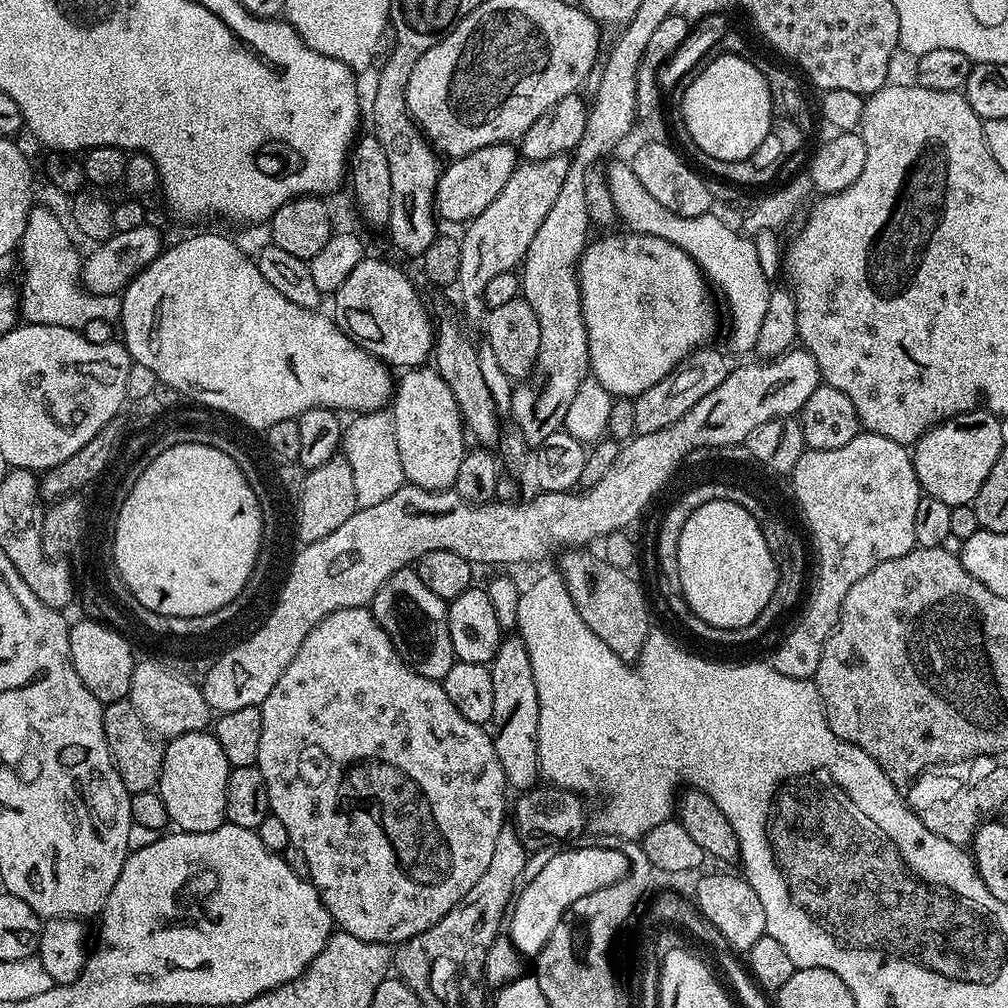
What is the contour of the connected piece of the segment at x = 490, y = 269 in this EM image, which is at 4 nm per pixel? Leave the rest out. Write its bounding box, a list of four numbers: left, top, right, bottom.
[457,155,568,321]

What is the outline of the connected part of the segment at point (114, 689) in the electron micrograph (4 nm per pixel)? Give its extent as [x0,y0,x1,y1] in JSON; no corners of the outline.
[68,618,138,704]

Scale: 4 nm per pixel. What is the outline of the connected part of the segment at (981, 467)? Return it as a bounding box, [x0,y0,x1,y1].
[911,410,1006,508]

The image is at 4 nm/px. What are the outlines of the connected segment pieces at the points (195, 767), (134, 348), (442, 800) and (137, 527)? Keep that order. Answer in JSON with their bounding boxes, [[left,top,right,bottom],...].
[[158,731,230,832],[118,232,394,422],[256,607,510,946],[112,444,263,615]]

